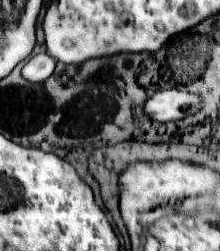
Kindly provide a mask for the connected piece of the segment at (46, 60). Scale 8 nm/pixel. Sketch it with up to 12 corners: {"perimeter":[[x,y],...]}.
{"perimeter":[[47,52],[29,58],[21,72],[29,82],[53,74],[55,60]]}

